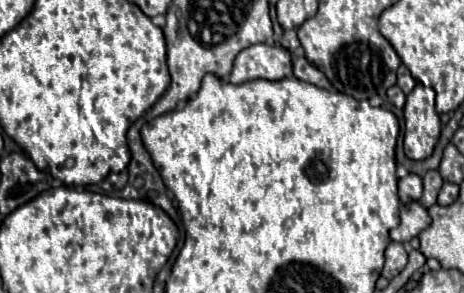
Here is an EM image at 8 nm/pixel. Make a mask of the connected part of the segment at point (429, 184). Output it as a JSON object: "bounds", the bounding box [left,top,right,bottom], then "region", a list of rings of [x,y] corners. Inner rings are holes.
{"bounds":[420,170,444,208],"region":[[[438,170],[426,172],[422,180],[424,180],[424,194],[422,194],[422,198],[420,198],[420,204],[422,204],[424,208],[430,208],[430,206],[436,204],[436,198],[438,198],[438,192],[440,192],[444,180],[442,180],[442,176],[438,174]]]}

